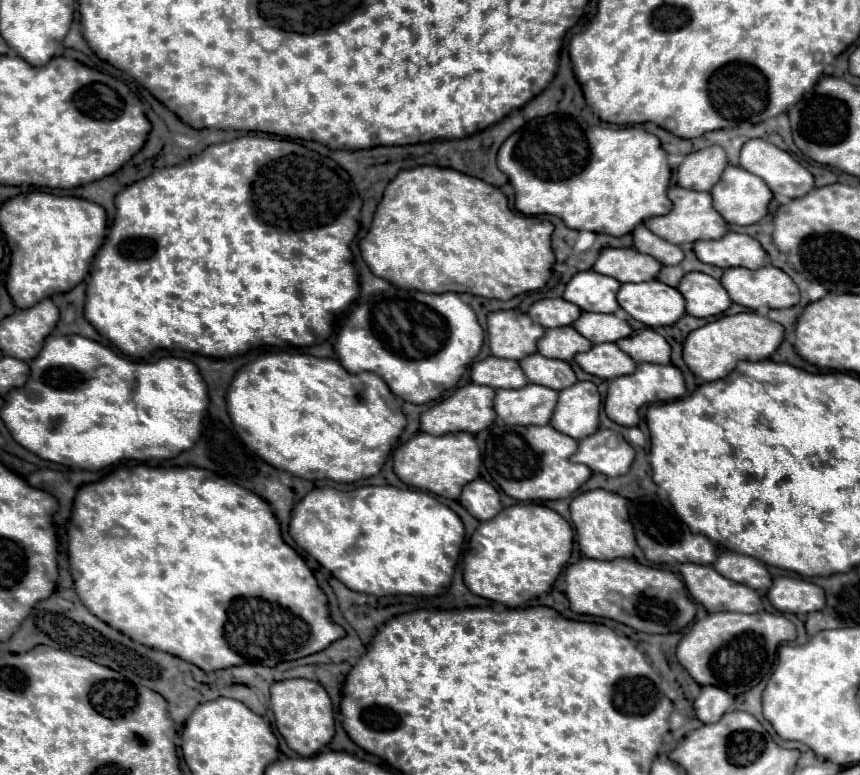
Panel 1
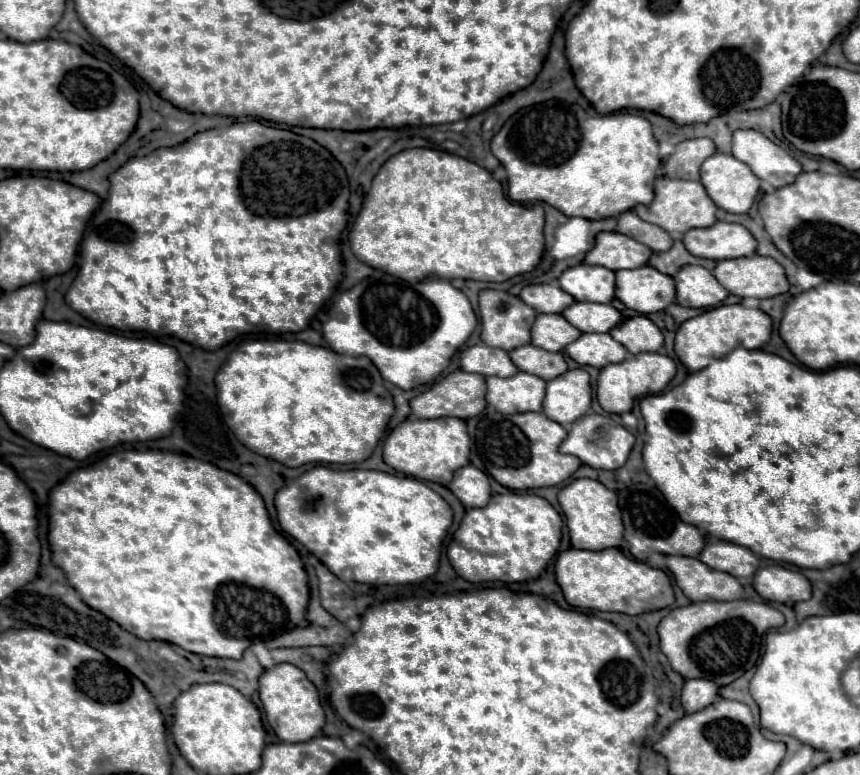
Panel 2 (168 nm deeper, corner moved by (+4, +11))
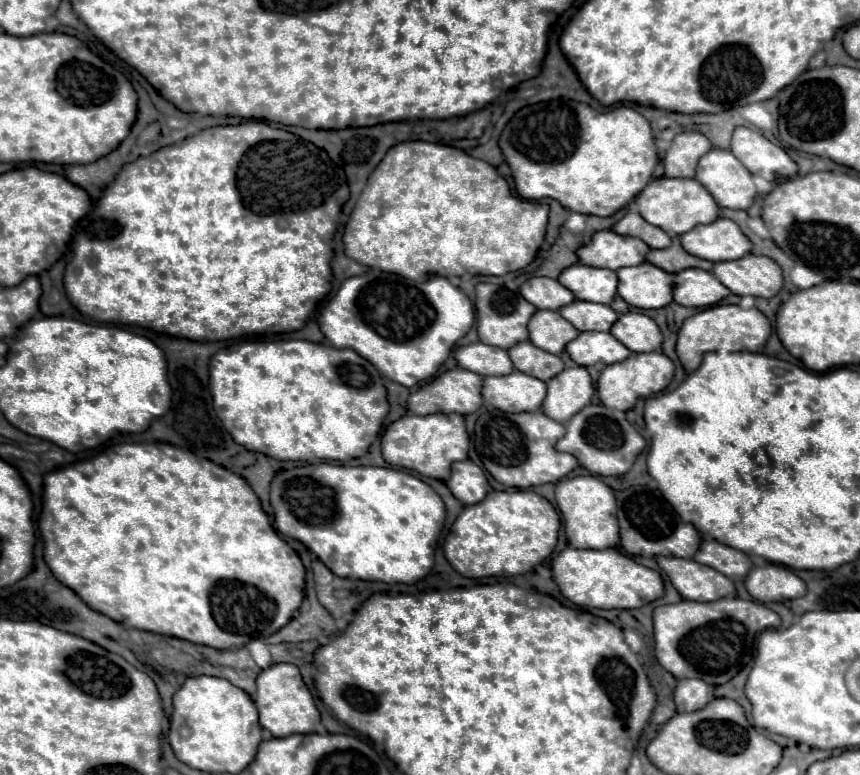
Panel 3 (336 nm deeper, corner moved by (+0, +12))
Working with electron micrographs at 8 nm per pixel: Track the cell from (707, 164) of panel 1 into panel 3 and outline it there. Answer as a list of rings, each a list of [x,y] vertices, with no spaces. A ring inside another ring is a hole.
[[[688,131],[688,133],[676,135],[664,157],[664,169],[666,169],[664,175],[666,177],[694,177],[696,163],[710,149],[712,149],[712,143],[702,133]]]

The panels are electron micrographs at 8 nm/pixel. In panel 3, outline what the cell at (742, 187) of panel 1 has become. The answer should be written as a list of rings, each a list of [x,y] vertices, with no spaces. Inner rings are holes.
[[[712,149],[696,169],[696,179],[712,193],[720,207],[750,209],[756,197],[752,173],[726,149]]]

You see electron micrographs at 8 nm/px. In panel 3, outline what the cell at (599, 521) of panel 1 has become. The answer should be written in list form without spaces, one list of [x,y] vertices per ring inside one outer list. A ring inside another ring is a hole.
[[[594,475],[562,479],[556,485],[556,503],[564,515],[568,545],[576,549],[608,549],[620,545],[614,491]]]

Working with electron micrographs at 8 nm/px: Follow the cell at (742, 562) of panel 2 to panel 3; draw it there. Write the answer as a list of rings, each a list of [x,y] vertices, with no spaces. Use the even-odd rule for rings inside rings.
[[[714,539],[702,541],[700,551],[694,555],[694,561],[708,565],[728,577],[736,577],[736,575],[746,577],[748,571],[752,569],[752,561],[744,551],[738,551]]]

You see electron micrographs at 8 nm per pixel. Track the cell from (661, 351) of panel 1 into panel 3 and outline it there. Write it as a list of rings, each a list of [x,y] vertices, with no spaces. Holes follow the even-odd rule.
[[[624,313],[612,325],[610,333],[630,351],[658,351],[662,333],[658,325],[644,313]]]

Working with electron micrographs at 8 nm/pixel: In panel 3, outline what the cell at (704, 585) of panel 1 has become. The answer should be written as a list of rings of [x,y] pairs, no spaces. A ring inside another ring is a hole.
[[[656,557],[656,561],[684,599],[716,601],[722,597],[736,595],[732,579],[728,579],[726,575],[718,573],[708,565],[696,563],[694,559]]]

